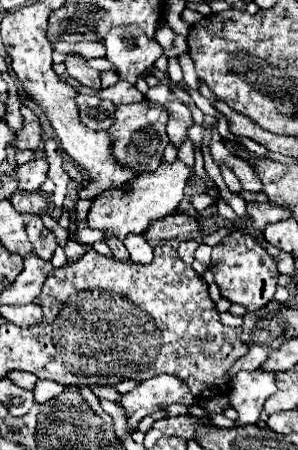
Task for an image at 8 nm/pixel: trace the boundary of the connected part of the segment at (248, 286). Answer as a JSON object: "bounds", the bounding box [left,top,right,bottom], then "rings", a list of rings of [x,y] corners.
{"bounds":[210,231,280,313],"rings":[[[240,231],[230,233],[218,245],[212,247],[210,271],[214,273],[214,283],[218,285],[222,297],[230,303],[242,305],[248,313],[254,313],[272,301],[280,277],[276,261],[258,245],[254,237],[244,235]]]}

